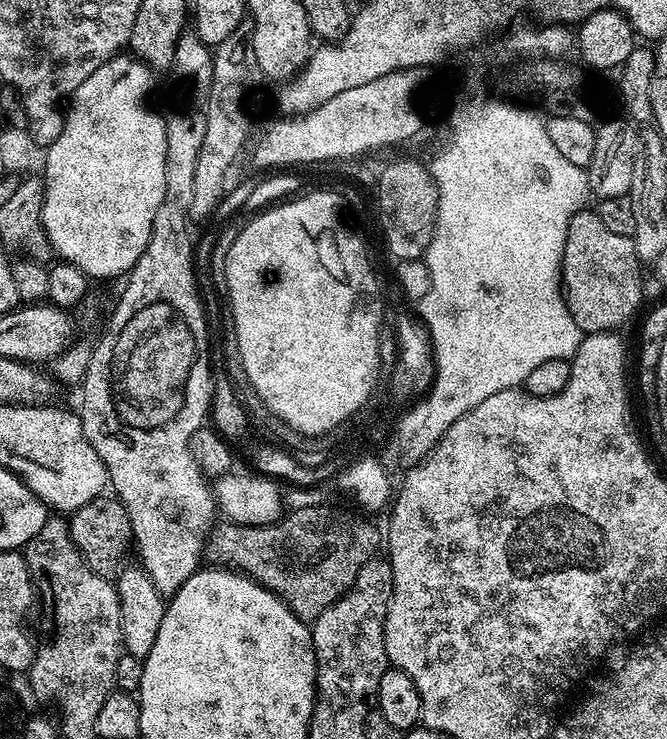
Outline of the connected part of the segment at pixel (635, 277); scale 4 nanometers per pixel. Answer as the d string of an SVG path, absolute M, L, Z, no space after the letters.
M594 210L575 212L570 218L570 226L566 230L564 257L560 263L562 273L562 291L568 302L568 309L579 326L581 333L612 332L619 324L624 324L640 308L644 300L644 280L640 277L642 261L636 253L631 236L614 234L614 230L606 227L606 222Z

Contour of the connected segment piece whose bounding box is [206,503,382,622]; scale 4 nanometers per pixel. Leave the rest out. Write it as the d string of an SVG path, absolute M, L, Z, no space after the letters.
M326 503L292 508L274 524L217 523L206 540L207 559L212 559L209 561L213 565L249 576L257 584L269 588L301 620L315 622L322 610L329 608L351 590L358 570L362 570L362 566L366 566L366 562L377 555L376 547L382 544L381 529L379 532L368 521L371 519L367 515L332 507L331 503Z

